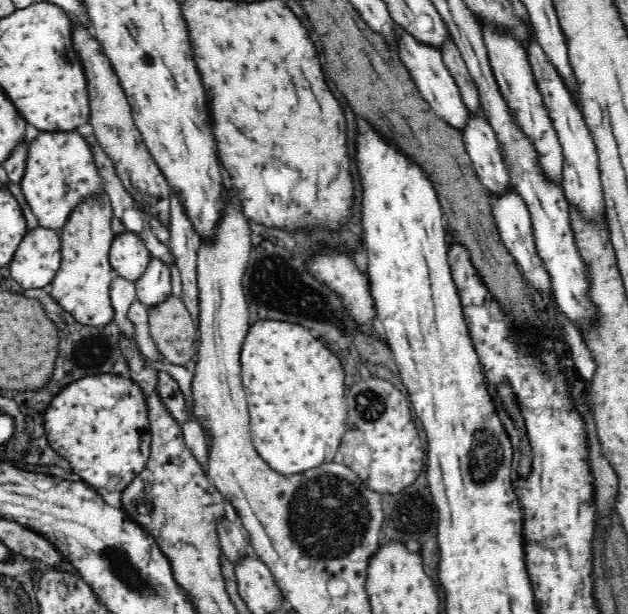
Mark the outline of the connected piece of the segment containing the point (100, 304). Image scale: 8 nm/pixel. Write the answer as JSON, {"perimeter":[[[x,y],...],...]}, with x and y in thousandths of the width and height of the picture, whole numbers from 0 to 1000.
{"perimeter":[[[169,316],[158,327],[135,324],[126,337],[116,340],[110,360],[97,371],[97,435],[75,474],[81,477],[81,484],[97,497],[99,503],[104,503],[107,510],[113,510],[113,516],[123,526],[139,533],[167,533],[182,518],[182,503],[175,490],[175,471],[180,453],[188,448],[174,425],[175,402],[185,384],[178,378],[177,368],[180,352],[178,331]]]}

